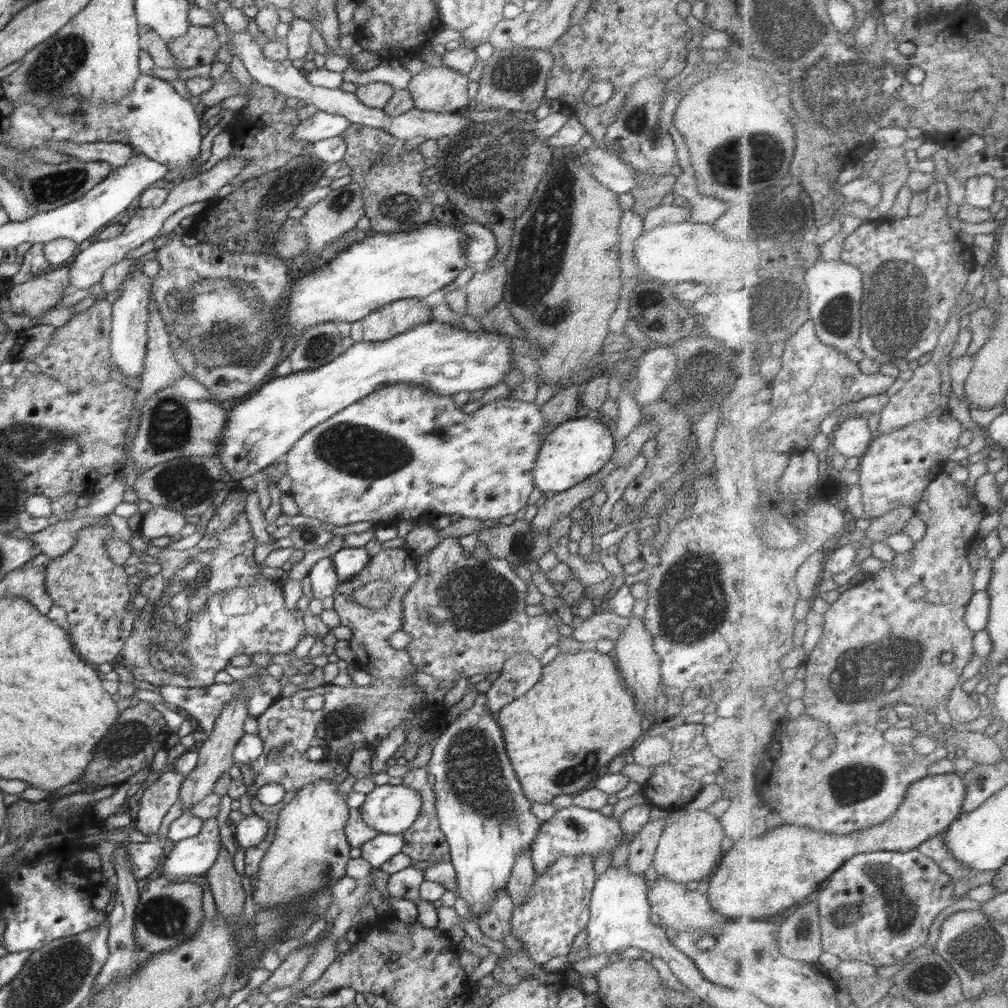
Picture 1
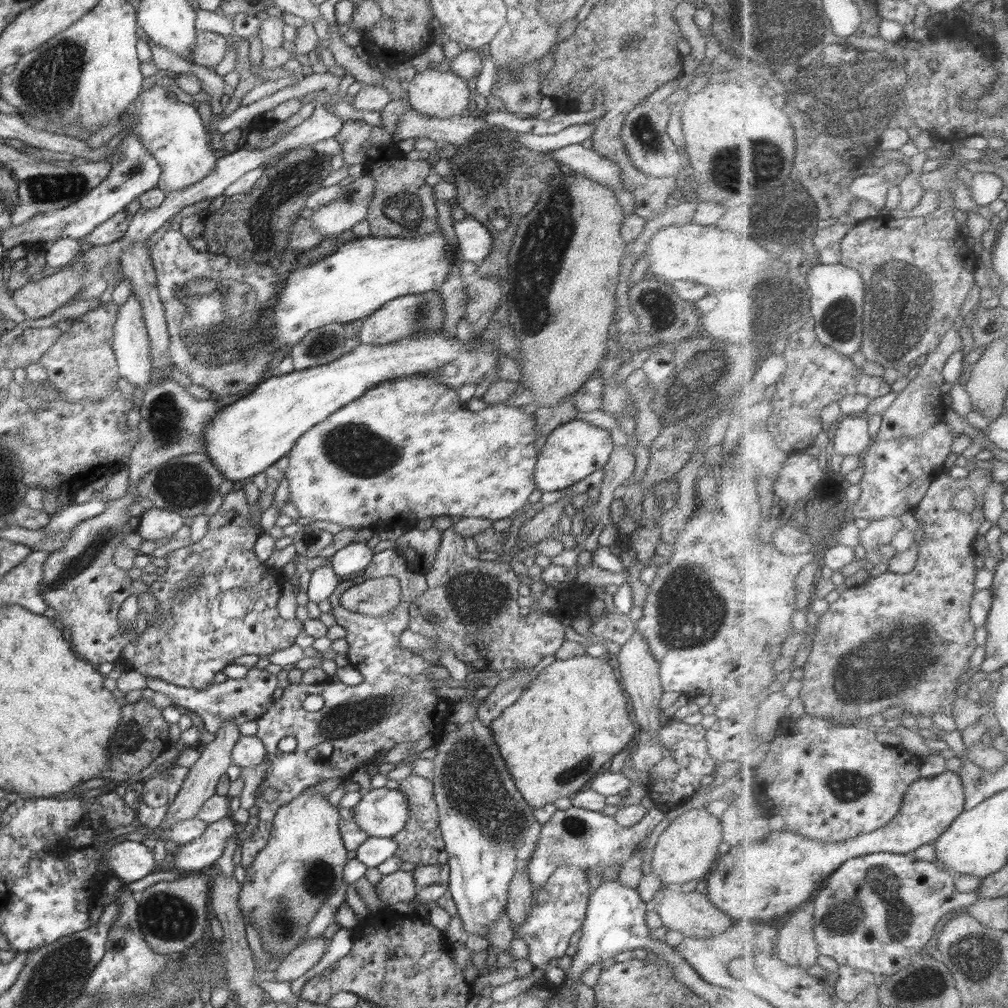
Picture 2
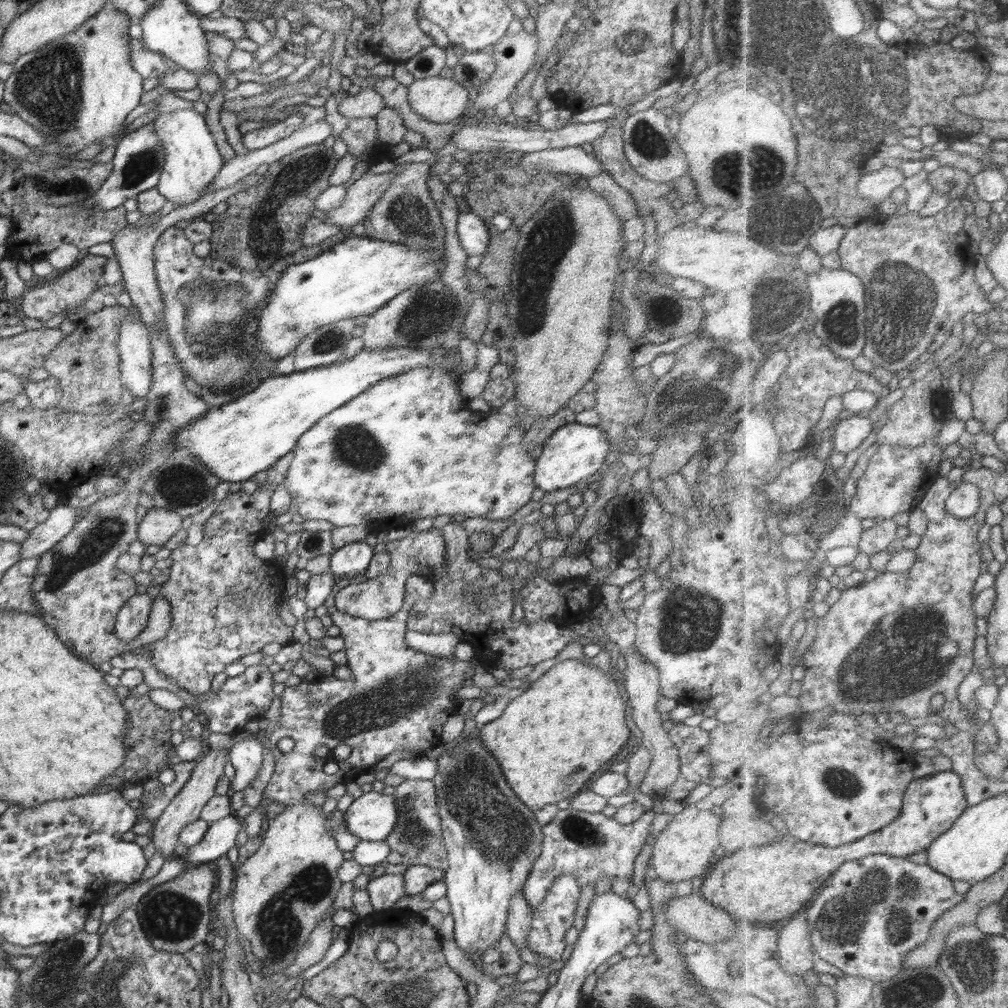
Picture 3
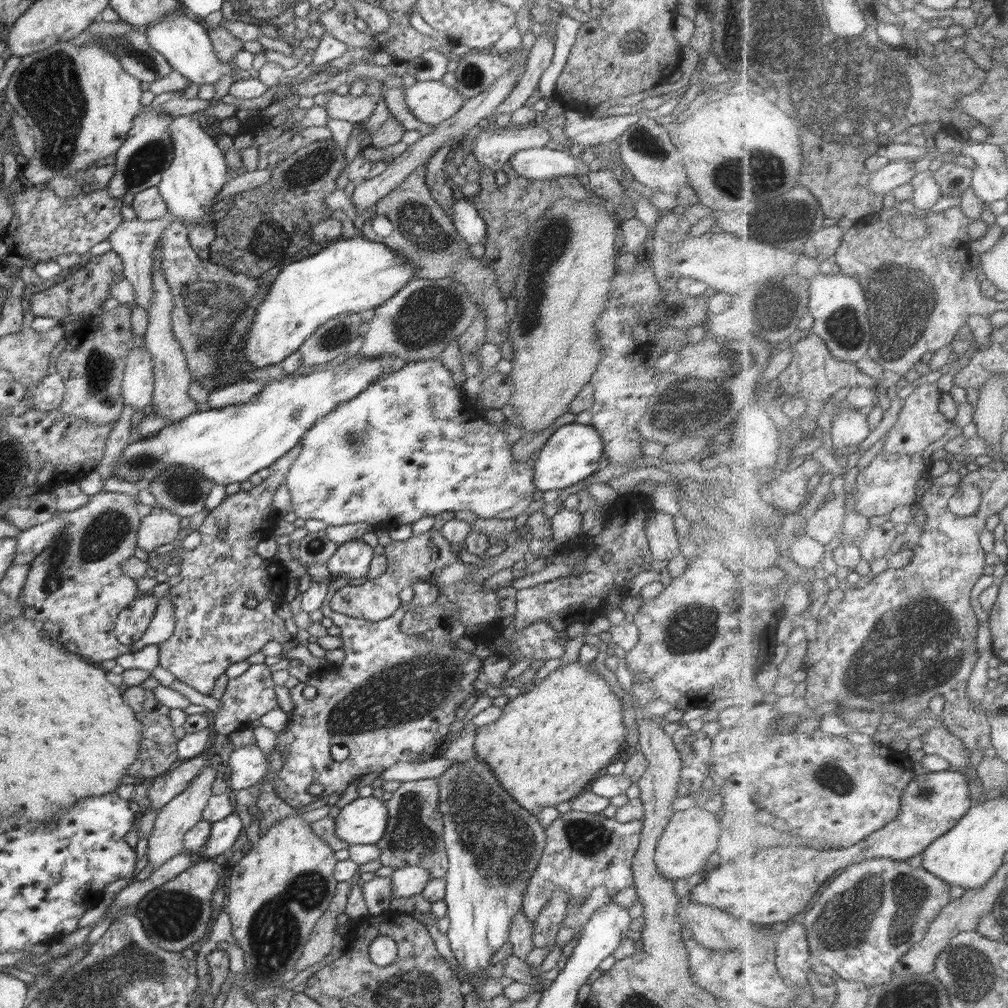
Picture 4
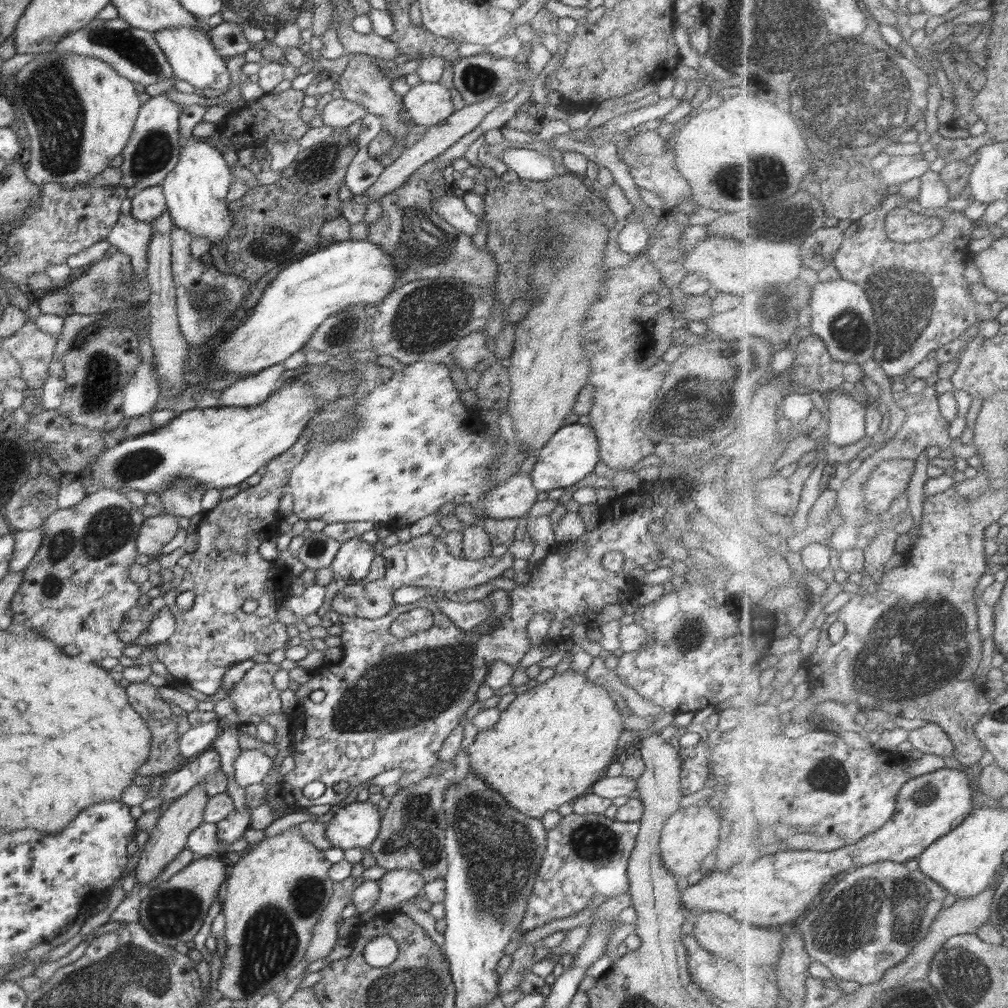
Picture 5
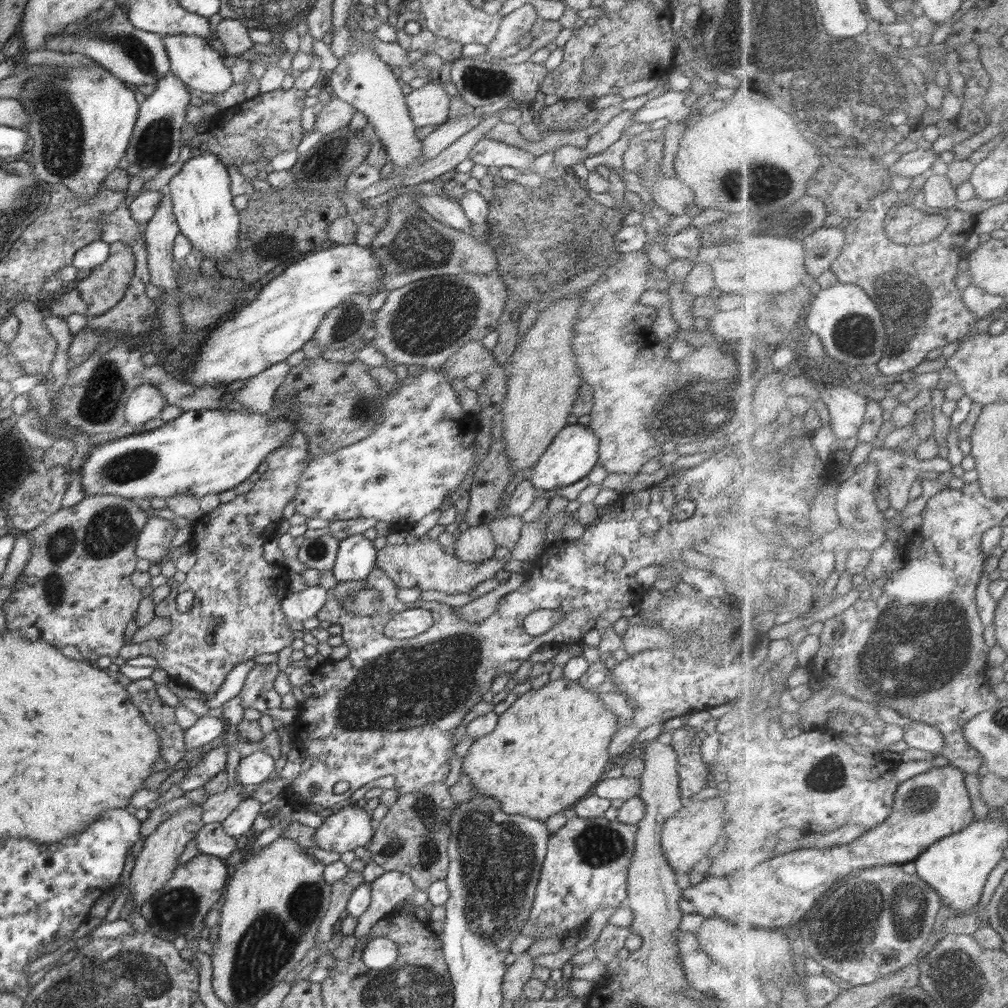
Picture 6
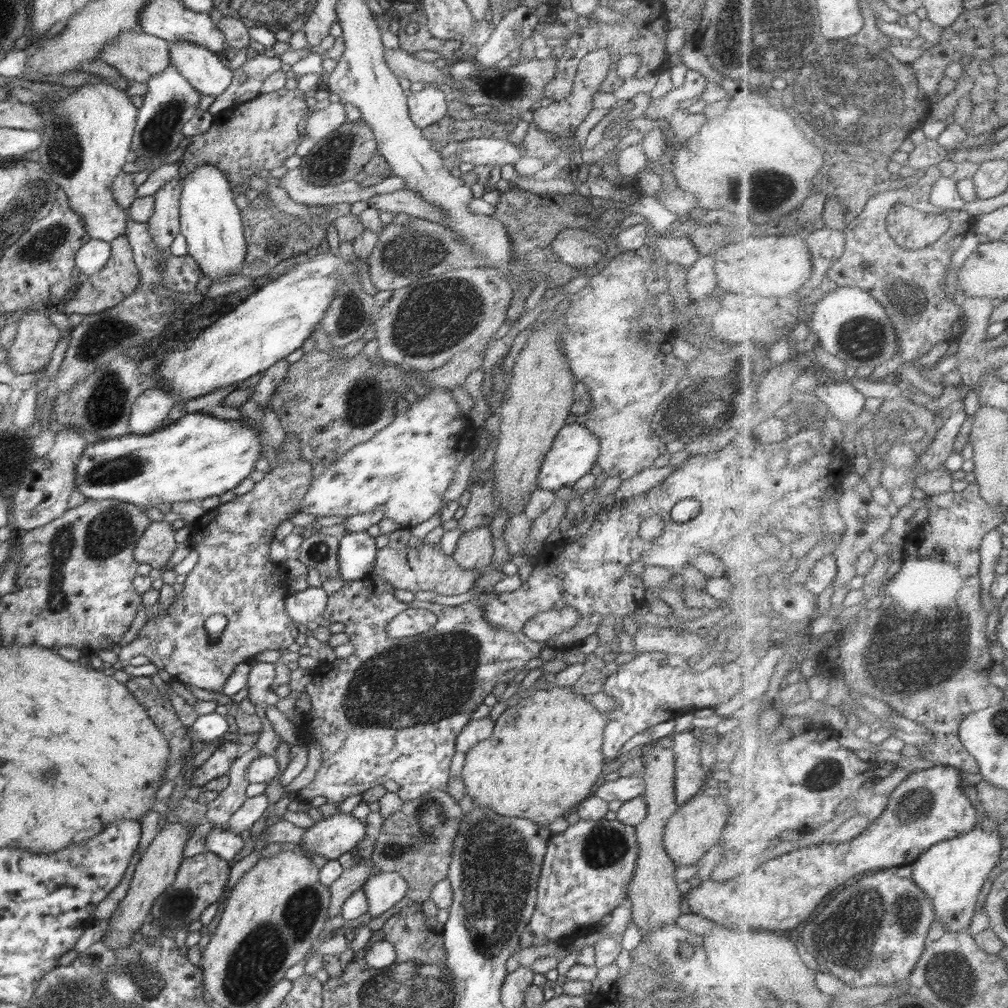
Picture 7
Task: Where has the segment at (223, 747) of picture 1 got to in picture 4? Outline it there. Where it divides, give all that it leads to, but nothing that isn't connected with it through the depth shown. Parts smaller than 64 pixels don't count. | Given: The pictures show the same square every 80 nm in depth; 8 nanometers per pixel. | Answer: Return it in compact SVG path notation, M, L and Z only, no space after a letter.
M214 765L207 766L194 780L188 785L188 788L175 796L166 806L163 806L156 816L153 830L148 840L148 850L145 852L148 856L148 866L157 869L165 861L174 858L182 852L184 848L184 835L190 828L194 828L203 819L203 810L212 796L212 783L218 772L222 771L221 767Z

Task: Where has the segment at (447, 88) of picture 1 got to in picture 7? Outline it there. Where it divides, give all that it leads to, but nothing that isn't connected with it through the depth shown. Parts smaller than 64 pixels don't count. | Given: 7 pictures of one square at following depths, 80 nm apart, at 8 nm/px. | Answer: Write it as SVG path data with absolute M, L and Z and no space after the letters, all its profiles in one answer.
M434 85L424 86L423 89L407 97L407 105L414 125L422 130L436 124L447 113L447 89Z

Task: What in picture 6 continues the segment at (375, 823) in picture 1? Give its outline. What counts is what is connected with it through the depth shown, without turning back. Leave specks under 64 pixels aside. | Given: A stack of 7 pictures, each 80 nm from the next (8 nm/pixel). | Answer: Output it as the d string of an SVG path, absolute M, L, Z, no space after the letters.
M350 805L326 817L315 830L313 841L317 848L342 854L368 845L371 838L371 815L358 805Z

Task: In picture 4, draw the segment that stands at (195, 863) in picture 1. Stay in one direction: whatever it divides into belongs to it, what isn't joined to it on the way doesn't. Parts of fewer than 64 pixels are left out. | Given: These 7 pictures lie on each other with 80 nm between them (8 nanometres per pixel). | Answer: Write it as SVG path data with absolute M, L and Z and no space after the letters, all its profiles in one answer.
M236 812L224 818L224 820L213 822L209 839L205 847L199 850L200 854L209 859L221 860L223 852L234 846L234 842L242 834L242 830L244 830L244 824L242 824L242 820Z

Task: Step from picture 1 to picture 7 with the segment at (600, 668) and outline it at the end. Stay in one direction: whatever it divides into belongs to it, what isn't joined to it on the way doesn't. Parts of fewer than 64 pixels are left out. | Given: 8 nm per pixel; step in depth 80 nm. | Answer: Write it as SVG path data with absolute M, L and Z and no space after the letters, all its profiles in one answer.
M551 685L548 690L537 690L532 693L528 698L520 700L518 704L506 709L500 717L494 721L494 730L490 735L490 738L478 742L476 746L472 747L468 753L466 753L464 767L462 768L462 779L465 786L465 792L468 796L472 797L473 804L475 806L486 806L490 808L492 812L498 812L500 816L508 816L512 818L528 818L528 820L534 821L534 824L538 826L548 826L552 824L556 818L560 816L566 817L569 812L574 811L577 805L579 805L584 799L592 795L592 789L595 782L598 780L598 776L604 768L607 760L602 755L602 745L604 729L607 723L607 713L600 712L591 703L586 702L584 695L578 695L573 693L572 688L565 687L560 688L555 685Z

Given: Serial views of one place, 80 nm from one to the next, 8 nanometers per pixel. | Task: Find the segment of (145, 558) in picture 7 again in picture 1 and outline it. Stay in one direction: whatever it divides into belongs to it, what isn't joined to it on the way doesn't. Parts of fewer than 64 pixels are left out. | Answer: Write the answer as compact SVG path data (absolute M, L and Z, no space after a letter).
M153 506L148 512L143 513L140 532L147 541L162 536L174 536L184 528L186 519L178 509Z

